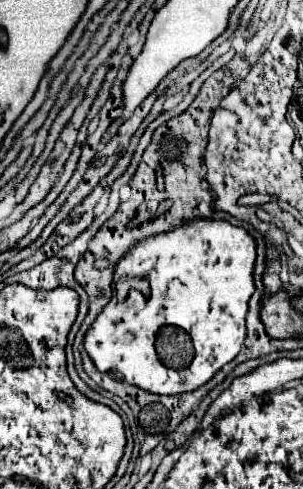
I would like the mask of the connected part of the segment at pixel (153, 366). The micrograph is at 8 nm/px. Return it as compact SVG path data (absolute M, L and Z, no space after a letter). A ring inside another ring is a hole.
M189 219L185 223L181 223L177 229L171 229L171 231L165 231L165 233L159 233L159 235L153 235L153 237L147 237L143 241L137 241L123 257L121 261L115 265L115 273L113 273L113 283L117 283L119 279L123 277L145 277L147 283L149 283L149 291L147 293L141 293L139 289L129 289L129 295L127 299L123 301L117 301L117 295L111 297L111 301L103 307L103 311L97 315L97 319L93 321L93 325L89 327L89 331L85 333L85 351L89 353L89 357L93 359L95 367L101 371L101 373L111 373L115 377L119 377L123 383L129 383L129 385L137 385L145 391L151 391L151 393L159 393L159 395L177 395L177 393L185 393L185 391L193 391L197 387L201 387L203 383L207 383L225 363L229 363L239 351L241 351L241 345L245 341L245 317L247 317L247 311L249 311L249 299L255 291L255 281L253 281L253 269L255 269L255 257L257 257L257 251L255 251L255 239L241 227L235 227L227 221L213 221L213 219ZM163 325L175 325L179 327L183 333L169 333L169 355L159 355L157 353L157 333Z

